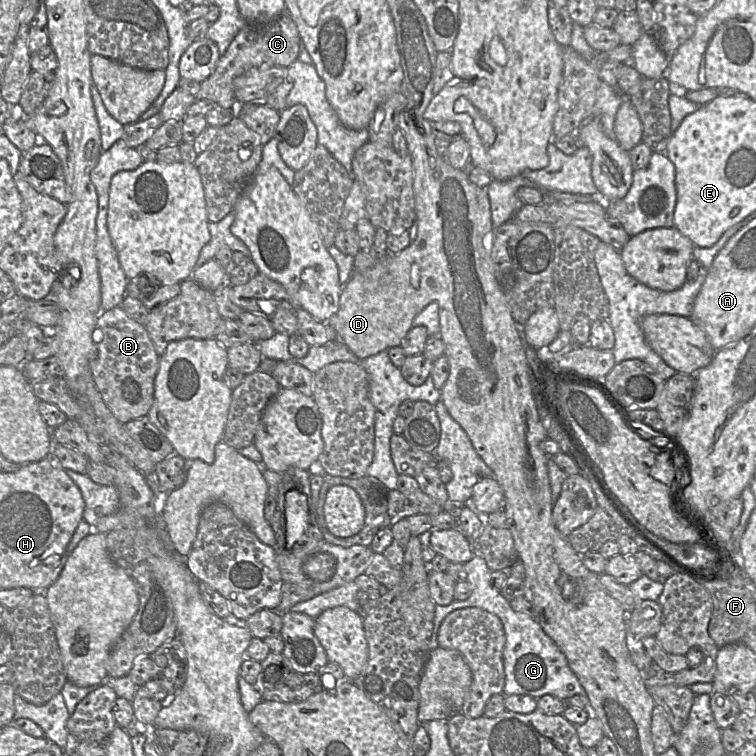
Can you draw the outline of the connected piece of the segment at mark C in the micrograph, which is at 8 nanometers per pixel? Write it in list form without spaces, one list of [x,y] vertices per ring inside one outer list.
[[[283,12],[275,20],[262,25],[247,24],[241,29],[226,51],[220,56],[215,70],[203,82],[195,100],[208,100],[223,109],[236,109],[241,105],[234,96],[233,81],[252,67],[283,66],[289,67],[298,59],[301,37],[297,26],[287,12]]]

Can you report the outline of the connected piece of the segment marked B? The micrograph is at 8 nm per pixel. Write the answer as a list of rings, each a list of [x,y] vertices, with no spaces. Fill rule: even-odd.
[[[118,306],[102,313],[96,329],[102,331],[103,339],[97,344],[97,357],[90,362],[90,371],[104,403],[123,424],[146,416],[154,402],[154,380],[159,369],[160,356],[156,353],[145,326],[131,319]]]

